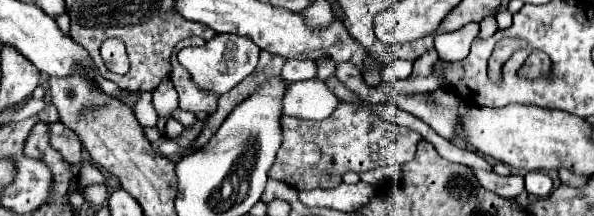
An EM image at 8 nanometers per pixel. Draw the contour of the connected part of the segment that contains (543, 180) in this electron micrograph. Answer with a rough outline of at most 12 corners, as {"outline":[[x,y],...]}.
{"outline":[[527,172],[525,188],[533,196],[547,196],[553,180],[545,172]]}

